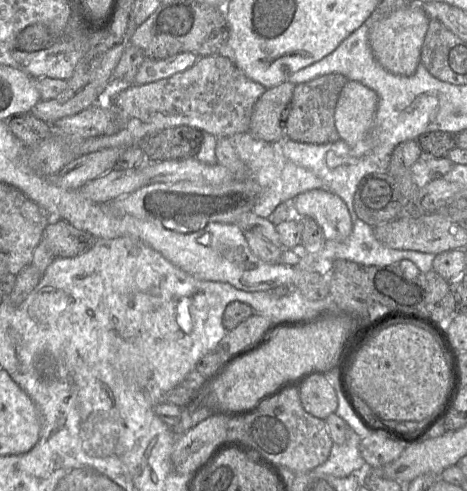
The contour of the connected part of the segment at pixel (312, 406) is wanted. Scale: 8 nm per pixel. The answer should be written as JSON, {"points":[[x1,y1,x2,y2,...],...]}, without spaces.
{"points":[[314,375,299,387,301,404,309,414,325,420,338,407,336,390,330,376]]}

